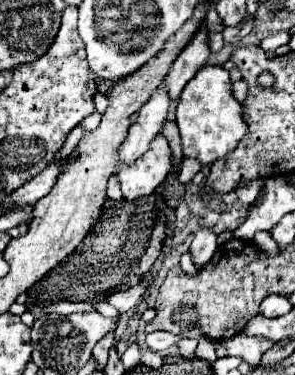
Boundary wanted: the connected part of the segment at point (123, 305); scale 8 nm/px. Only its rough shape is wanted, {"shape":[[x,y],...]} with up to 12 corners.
{"shape":[[150,272],[142,283],[123,292],[111,293],[106,301],[120,313],[138,304],[149,283]]}

